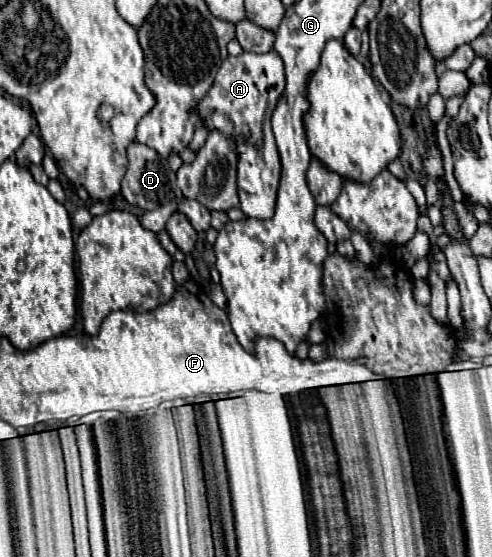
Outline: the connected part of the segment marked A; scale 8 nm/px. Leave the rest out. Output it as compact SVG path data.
M273 50L267 54L253 54L243 52L241 56L229 56L211 90L197 106L197 114L201 116L203 124L209 130L221 130L229 138L237 138L237 152L239 152L239 170L237 170L237 186L239 186L239 200L241 210L249 218L267 220L275 212L275 196L281 176L281 162L277 148L269 148L263 144L263 118L267 110L269 94L283 94L285 74L283 74L283 60Z

